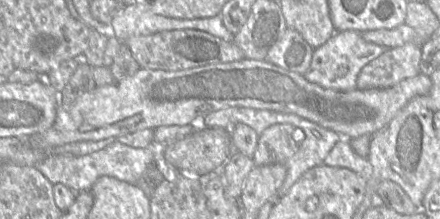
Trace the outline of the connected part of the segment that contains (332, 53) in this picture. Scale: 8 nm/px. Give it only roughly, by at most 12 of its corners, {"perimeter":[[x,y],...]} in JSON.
{"perimeter":[[337,31],[303,76],[324,88],[357,88],[362,68],[386,50],[359,31]]}

